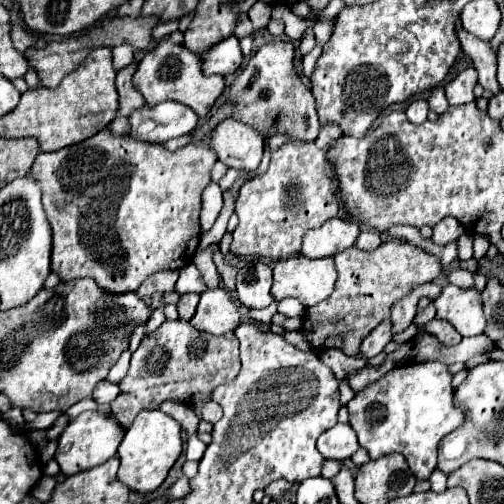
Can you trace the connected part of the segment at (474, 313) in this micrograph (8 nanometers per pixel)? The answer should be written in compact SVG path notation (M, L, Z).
M446 285L442 295L432 301L436 307L436 319L444 319L456 327L460 335L482 335L486 319L482 313L480 293L476 289L460 289Z

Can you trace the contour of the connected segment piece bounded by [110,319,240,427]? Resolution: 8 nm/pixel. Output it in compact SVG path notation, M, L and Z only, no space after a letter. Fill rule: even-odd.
M164 321L154 333L146 335L132 353L130 369L118 383L120 395L114 399L112 415L130 427L142 409L158 409L164 401L206 403L214 387L232 381L240 371L240 349L234 333L214 337L196 331L188 321Z

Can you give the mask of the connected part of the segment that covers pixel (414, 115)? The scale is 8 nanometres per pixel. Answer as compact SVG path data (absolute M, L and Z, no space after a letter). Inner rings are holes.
M414 99L406 109L406 117L410 119L410 123L424 123L428 117L428 103L424 99Z

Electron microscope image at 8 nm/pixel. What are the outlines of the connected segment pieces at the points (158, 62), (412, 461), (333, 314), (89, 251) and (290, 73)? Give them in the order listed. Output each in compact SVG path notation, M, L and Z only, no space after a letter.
M162 39L152 51L144 55L144 59L138 63L138 69L132 79L134 87L144 95L146 105L154 107L162 101L178 101L182 105L188 105L196 111L198 117L206 117L214 105L214 101L224 91L224 77L210 75L206 77L202 73L202 61L192 51L186 51L184 45L176 45L168 39Z
M406 363L354 395L348 411L360 447L368 449L372 459L402 453L416 479L428 479L436 469L438 443L464 423L464 413L454 407L450 381L452 375L442 363Z
M386 239L374 251L350 247L334 255L334 261L338 269L336 289L322 303L306 309L300 331L304 341L316 351L338 349L348 357L358 355L362 337L370 335L382 319L390 319L390 309L398 299L402 299L402 295L408 295L418 285L434 281L442 271L436 257L398 239Z
M104 129L82 143L54 153L38 153L30 175L40 181L42 205L52 227L50 271L56 273L62 283L90 277L102 291L120 295L136 291L158 271L178 271L186 267L200 241L200 195L210 183L214 163L216 155L210 149L210 133L200 143L188 143L184 149L170 153L154 143L118 137Z
M274 41L260 47L260 51L248 61L244 71L232 83L228 103L236 105L232 119L250 123L262 137L284 133L288 141L316 141L318 137L318 113L310 89L300 81L294 69L294 45L290 41Z

